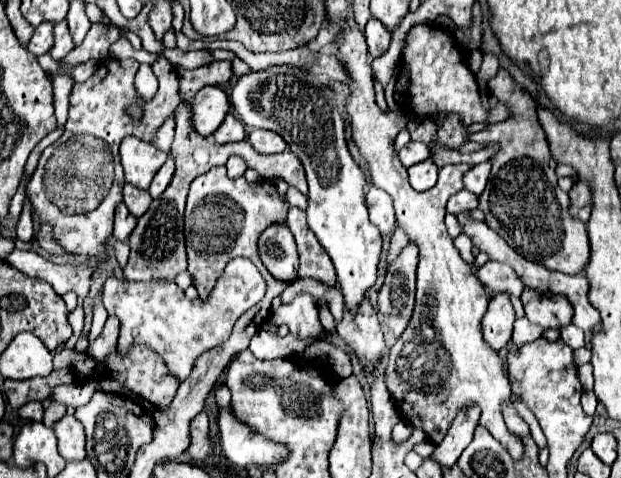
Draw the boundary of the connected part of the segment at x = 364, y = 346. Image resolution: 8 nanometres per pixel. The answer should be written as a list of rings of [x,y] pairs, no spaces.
[[[364,299],[356,313],[346,311],[344,319],[336,323],[336,331],[362,365],[366,379],[372,379],[376,363],[384,357],[386,343],[380,331],[376,309],[370,305],[370,301]]]

